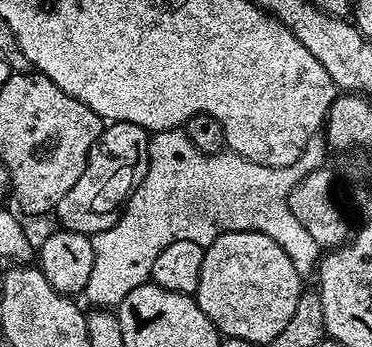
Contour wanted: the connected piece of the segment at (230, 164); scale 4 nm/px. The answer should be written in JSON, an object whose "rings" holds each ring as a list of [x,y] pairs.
{"rings":[[[181,129],[157,131],[150,140],[144,173],[135,185],[122,215],[118,217],[116,224],[112,224],[112,228],[104,228],[104,232],[93,235],[92,276],[88,276],[84,298],[87,298],[91,302],[89,305],[94,308],[117,308],[124,296],[132,292],[132,288],[140,288],[145,282],[151,281],[152,264],[156,256],[160,256],[160,252],[168,248],[168,244],[176,240],[192,240],[205,248],[211,246],[222,234],[245,230],[260,232],[268,236],[268,240],[276,240],[276,244],[280,244],[280,248],[288,252],[288,260],[292,260],[298,274],[313,275],[320,258],[320,249],[293,215],[289,194],[306,174],[326,162],[326,154],[328,155],[328,147],[325,137],[319,136],[308,140],[304,152],[291,166],[265,166],[241,158],[233,152],[200,152],[200,148],[196,148]]]}

